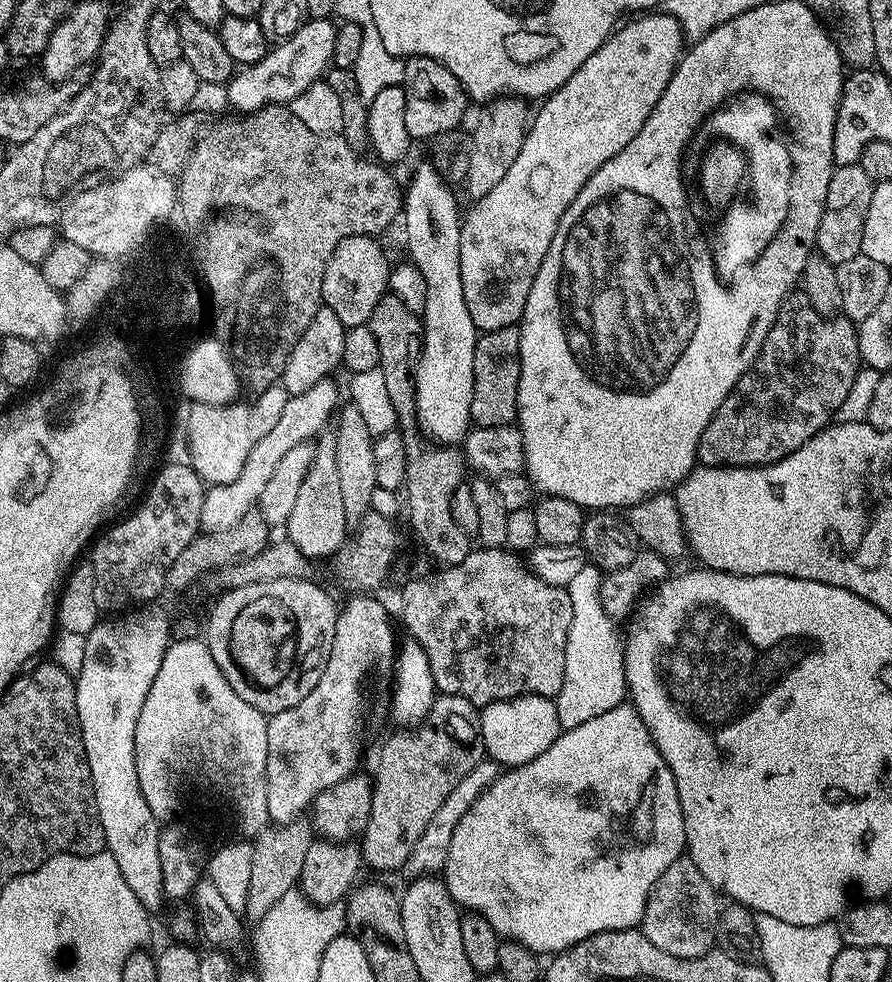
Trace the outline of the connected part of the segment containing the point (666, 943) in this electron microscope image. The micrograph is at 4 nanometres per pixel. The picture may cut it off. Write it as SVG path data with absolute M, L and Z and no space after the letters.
M683 856L675 860L670 869L662 874L655 886L649 892L647 904L644 907L640 930L648 937L654 946L665 950L668 954L680 957L683 960L693 960L713 951L715 940L718 940L719 916L721 903L719 893L710 886L710 882L703 877L698 866L694 865L691 857Z

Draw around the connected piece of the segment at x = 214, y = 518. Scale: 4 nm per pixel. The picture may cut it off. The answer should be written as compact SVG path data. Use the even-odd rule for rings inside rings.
M329 378L310 386L310 390L306 390L302 394L289 396L286 406L282 406L282 418L278 418L278 426L273 426L269 432L264 432L258 446L250 448L250 458L246 462L242 474L238 474L238 478L234 478L234 482L213 484L205 491L204 505L200 515L200 527L205 533L225 532L230 526L237 524L243 516L249 515L257 507L262 490L266 490L266 482L270 482L270 477L273 476L275 468L278 467L278 462L282 462L282 458L286 458L286 454L290 454L290 450L294 450L294 446L311 441L325 431L324 423L328 419L328 423L333 419L338 408L336 399L339 398L340 392L336 389L334 381L335 379Z

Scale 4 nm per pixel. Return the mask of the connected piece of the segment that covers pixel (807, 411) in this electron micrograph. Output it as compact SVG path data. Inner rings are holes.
M802 294L786 297L754 362L746 374L738 378L734 390L730 390L722 406L718 406L706 430L702 430L696 451L697 461L706 468L747 468L773 464L794 454L794 450L833 423L838 406L842 406L846 394L850 394L850 386L862 368L857 329L857 325L843 314L831 318L820 316Z

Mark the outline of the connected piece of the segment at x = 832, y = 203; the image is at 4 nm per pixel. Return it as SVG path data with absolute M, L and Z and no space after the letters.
M841 164L833 171L830 186L826 190L822 222L818 222L815 247L819 255L827 258L831 264L850 262L850 258L860 255L862 226L866 226L866 213L870 207L873 183L860 164Z

